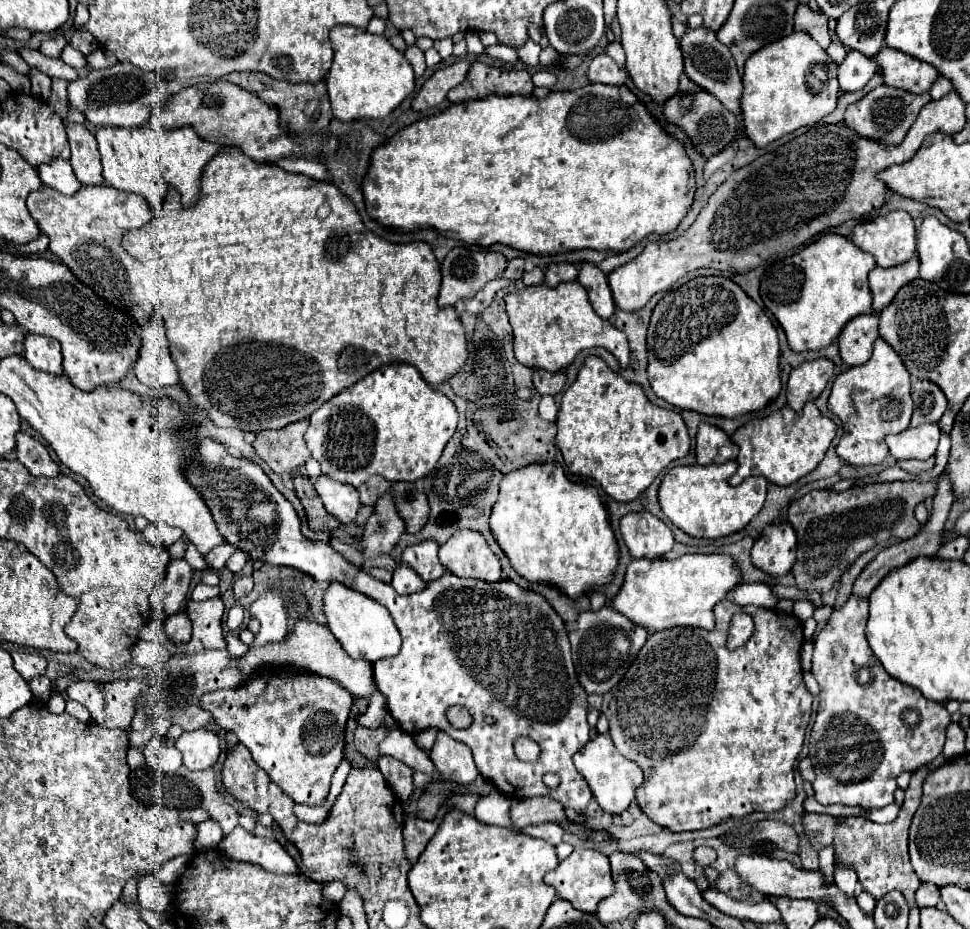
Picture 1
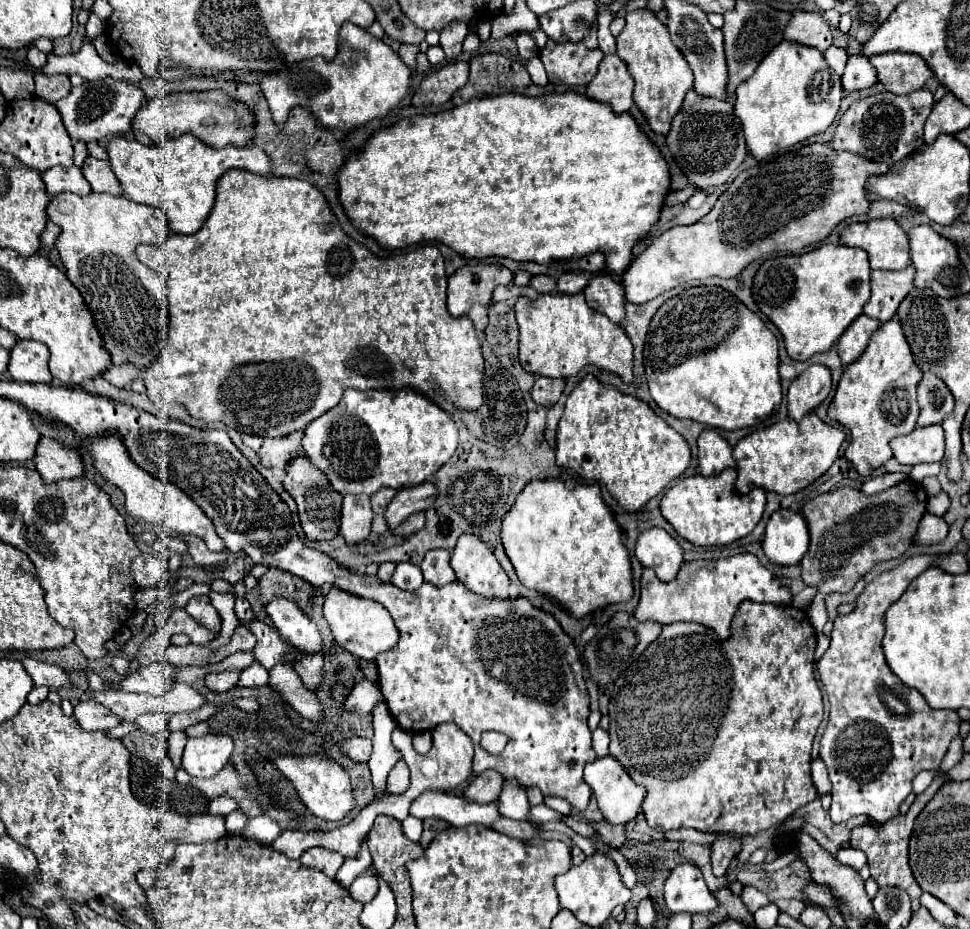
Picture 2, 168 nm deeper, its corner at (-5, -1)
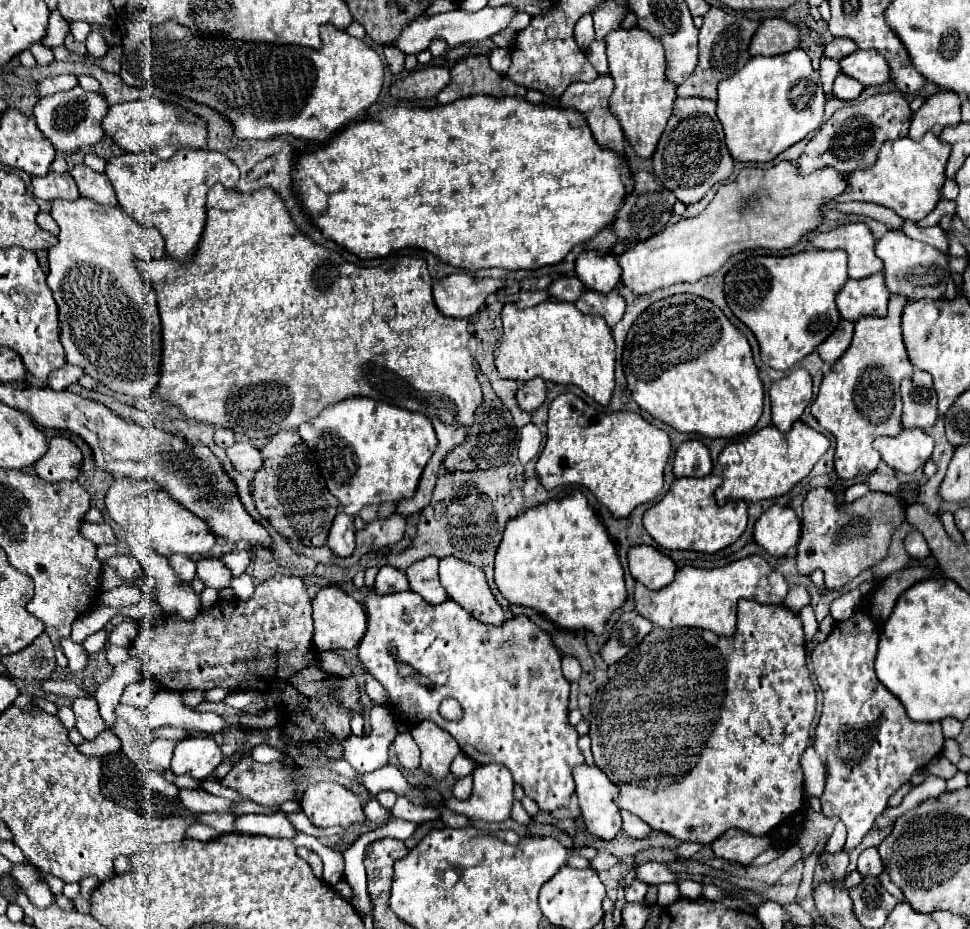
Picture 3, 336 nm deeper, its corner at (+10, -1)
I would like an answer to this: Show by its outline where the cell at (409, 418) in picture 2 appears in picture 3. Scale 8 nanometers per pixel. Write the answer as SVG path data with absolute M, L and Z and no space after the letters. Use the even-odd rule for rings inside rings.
M344 399L332 407L326 407L316 419L302 423L298 427L298 435L314 453L314 459L322 471L326 487L340 501L342 509L348 515L358 515L358 511L368 503L382 501L400 501L404 497L412 497L418 479L422 475L424 465L436 451L436 433L428 417L422 413L406 411L400 407L392 407L388 403L376 403L376 399Z

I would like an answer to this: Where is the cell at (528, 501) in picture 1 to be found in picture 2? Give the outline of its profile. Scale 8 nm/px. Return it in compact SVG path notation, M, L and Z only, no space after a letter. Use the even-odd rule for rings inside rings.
M563 479L529 483L515 501L515 507L505 515L501 539L519 581L525 587L535 589L561 603L575 619L581 619L613 603L627 603L633 597L635 589L629 553L621 541L621 529L613 513L601 499L601 489L597 483L575 483L571 489Z

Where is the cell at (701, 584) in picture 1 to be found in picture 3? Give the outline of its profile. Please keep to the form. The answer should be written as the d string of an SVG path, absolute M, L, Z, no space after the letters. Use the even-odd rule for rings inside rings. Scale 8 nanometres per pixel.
M746 557L746 559L734 561L724 567L716 567L716 569L698 569L698 567L684 565L676 571L674 581L660 591L652 591L652 589L644 587L640 581L636 581L636 585L634 585L634 609L642 617L652 621L656 627L700 627L700 629L708 629L716 635L732 635L736 631L738 599L754 599L758 603L780 605L784 601L784 597L786 597L784 577L780 573L776 573L762 557Z

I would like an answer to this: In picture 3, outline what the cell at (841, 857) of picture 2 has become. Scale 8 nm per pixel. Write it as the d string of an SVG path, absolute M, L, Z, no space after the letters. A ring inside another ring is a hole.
M868 605L860 607L850 619L834 625L832 633L826 641L818 643L812 649L812 665L816 681L824 693L824 707L820 715L820 723L814 731L814 751L826 765L826 787L820 797L824 817L838 817L848 827L848 839L844 851L850 853L862 837L874 825L874 819L886 809L886 801L894 795L904 783L910 781L910 775L916 769L928 765L928 761L942 751L944 735L940 721L932 723L916 723L910 721L904 705L896 699L888 689L876 679L874 673L874 657L878 645L878 627L870 617Z

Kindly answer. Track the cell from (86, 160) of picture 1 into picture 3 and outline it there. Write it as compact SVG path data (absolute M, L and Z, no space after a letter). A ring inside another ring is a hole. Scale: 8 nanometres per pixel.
M82 163L82 165L74 165L70 175L74 177L82 197L88 197L88 199L102 203L102 205L116 205L118 203L114 189L104 173L98 173Z

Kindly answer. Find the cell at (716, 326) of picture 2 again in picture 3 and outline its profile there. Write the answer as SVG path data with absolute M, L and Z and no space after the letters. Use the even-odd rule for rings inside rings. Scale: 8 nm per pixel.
M684 293L652 303L628 331L622 365L632 399L640 409L648 411L654 419L668 423L676 431L700 433L710 439L734 437L750 431L762 415L764 387L754 365L752 347L746 335L730 323L720 307L704 297Z

